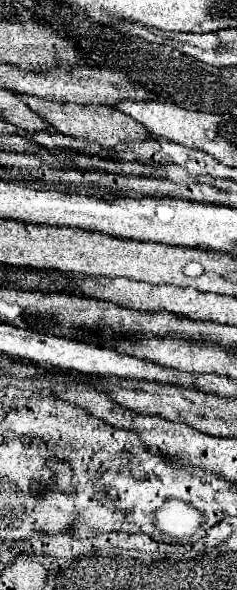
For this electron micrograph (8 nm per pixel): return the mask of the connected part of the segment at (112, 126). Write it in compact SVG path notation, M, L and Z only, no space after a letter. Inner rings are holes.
M18 93L16 97L24 105L28 105L36 115L40 115L46 123L50 123L54 129L58 129L58 131L62 131L66 135L72 135L72 137L82 137L82 139L92 137L96 143L100 143L106 149L114 149L118 141L134 141L134 139L148 139L150 137L150 133L140 123L136 123L126 113L122 113L122 111L118 111L114 107L108 107L108 105L54 103L54 101L46 101L46 99L40 99L36 95L24 95L24 93Z

